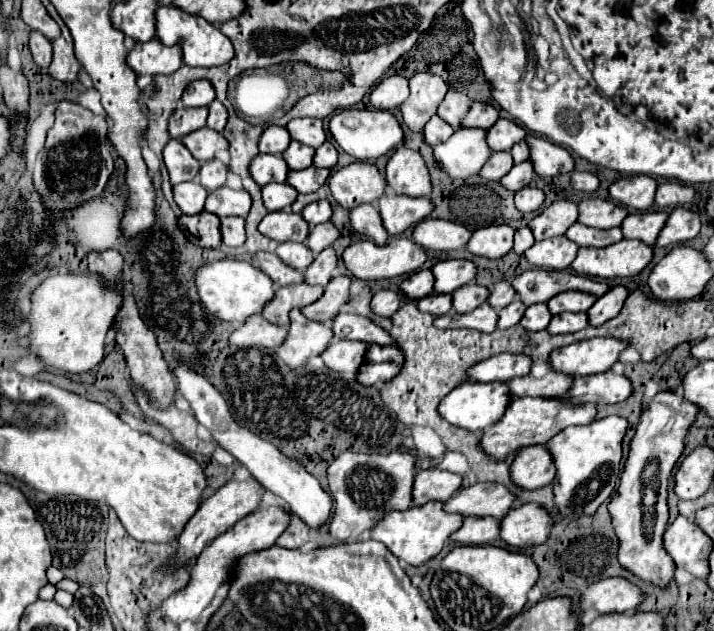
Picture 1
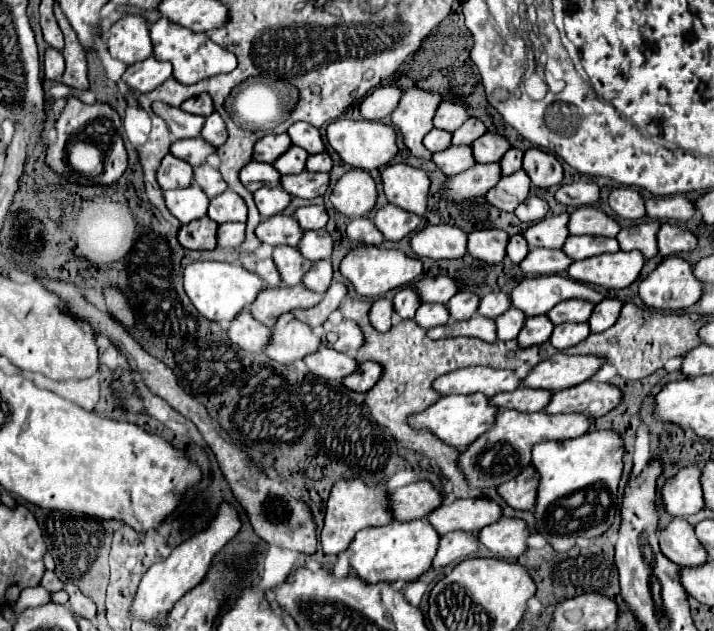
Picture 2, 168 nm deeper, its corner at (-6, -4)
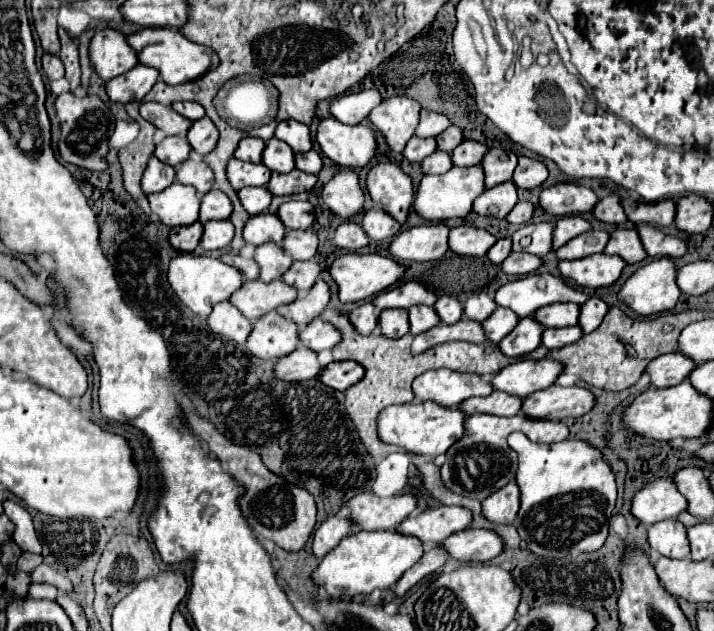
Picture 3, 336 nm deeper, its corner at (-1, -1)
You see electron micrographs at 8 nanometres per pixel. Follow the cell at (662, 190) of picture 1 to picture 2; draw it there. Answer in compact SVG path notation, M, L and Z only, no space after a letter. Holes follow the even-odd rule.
M685 195L677 197L649 197L645 201L647 215L651 219L675 219L675 221L687 221L695 215L693 201Z

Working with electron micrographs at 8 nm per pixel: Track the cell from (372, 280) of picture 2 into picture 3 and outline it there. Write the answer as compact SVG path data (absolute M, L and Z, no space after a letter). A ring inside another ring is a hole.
M344 254L336 258L330 266L330 276L338 284L338 298L344 304L374 298L376 294L392 286L402 274L404 274L404 266L396 264L388 256L378 256L378 254Z

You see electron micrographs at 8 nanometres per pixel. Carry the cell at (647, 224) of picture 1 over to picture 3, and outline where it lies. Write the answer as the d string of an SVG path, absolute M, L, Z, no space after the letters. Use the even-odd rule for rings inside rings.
M616 230L610 234L610 240L604 248L608 256L620 256L626 264L636 264L646 258L644 248L640 246L640 238L636 230Z

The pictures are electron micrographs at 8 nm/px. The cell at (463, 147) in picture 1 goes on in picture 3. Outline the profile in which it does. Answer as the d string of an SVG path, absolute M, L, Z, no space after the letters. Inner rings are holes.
M436 150L432 156L424 158L420 166L422 166L424 174L444 174L444 172L448 172L452 168L452 160L450 160L448 152Z

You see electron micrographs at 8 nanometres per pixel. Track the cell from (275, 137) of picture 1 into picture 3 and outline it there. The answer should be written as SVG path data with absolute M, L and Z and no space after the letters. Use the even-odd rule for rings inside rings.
M246 136L246 138L242 138L242 140L238 142L238 146L236 146L236 150L234 150L234 158L244 160L244 162L260 162L264 146L266 146L264 140Z

